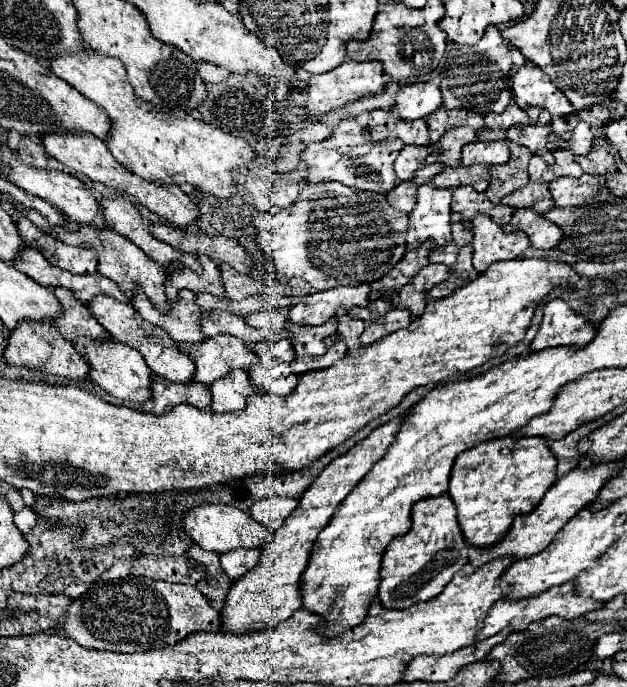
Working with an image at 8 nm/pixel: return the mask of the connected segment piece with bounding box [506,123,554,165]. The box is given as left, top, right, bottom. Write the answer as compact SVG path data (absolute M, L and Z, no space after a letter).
M536 123L536 125L528 125L528 127L510 127L506 133L506 139L514 141L518 145L526 145L534 155L542 157L548 165L554 165L554 157L546 147L548 135L550 135L550 125Z

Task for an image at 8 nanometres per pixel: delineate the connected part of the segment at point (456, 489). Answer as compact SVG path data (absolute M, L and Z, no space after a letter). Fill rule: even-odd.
M542 437L494 439L494 443L480 443L464 451L454 463L448 495L456 503L458 523L468 545L490 547L502 541L514 515L532 513L542 495L554 485L556 465L558 461Z

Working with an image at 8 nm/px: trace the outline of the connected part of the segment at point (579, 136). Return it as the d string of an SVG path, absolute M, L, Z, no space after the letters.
M584 121L578 123L570 141L562 141L554 133L550 135L550 151L570 149L570 151L574 151L574 155L588 155L592 151L592 145L594 145L594 135L592 135L592 129Z

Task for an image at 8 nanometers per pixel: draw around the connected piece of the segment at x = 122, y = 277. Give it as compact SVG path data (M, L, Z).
M28 211L26 217L36 225L40 227L44 233L60 239L62 243L66 245L74 245L74 247L80 247L80 245L90 245L92 249L98 251L98 273L102 273L104 277L112 279L120 289L122 293L126 293L126 297L132 301L134 297L134 291L142 289L144 295L152 301L152 305L160 311L160 313L166 313L170 307L168 307L168 299L166 299L166 293L164 293L164 283L166 283L166 271L162 271L162 267L158 267L158 263L154 263L152 259L146 259L146 255L142 255L142 251L138 247L134 247L134 243L130 243L126 237L114 233L112 229L106 229L106 231L96 231L94 227L82 227L80 231L62 231L58 227L50 227L50 223L46 223L46 219L42 219L40 215L36 215L36 211Z

